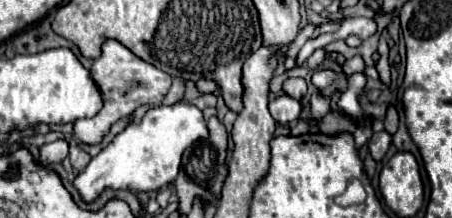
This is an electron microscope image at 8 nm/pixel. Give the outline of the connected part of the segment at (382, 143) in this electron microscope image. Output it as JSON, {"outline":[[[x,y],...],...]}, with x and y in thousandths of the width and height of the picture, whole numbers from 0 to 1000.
{"outline":[[[838,601],[838,610],[825,610],[821,638],[816,638],[816,702],[825,711],[830,739],[843,739],[865,665],[865,619],[856,601]]]}

